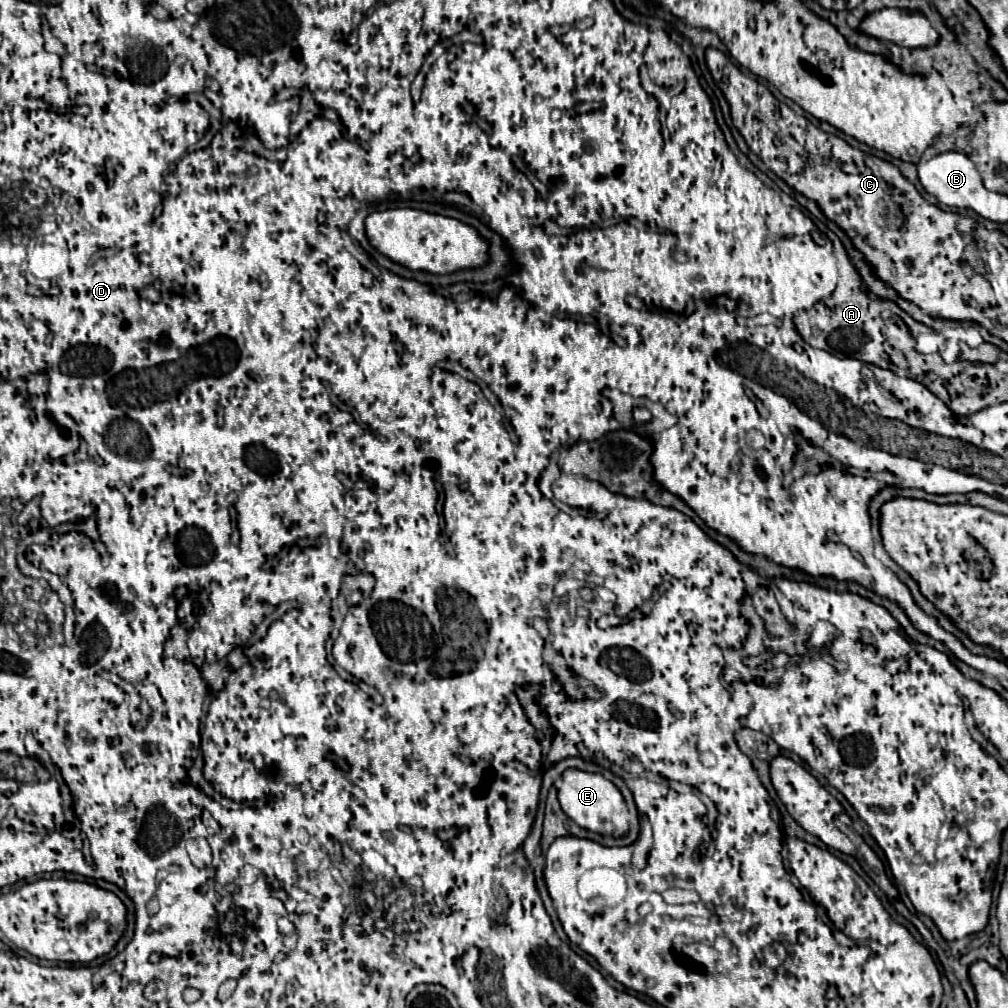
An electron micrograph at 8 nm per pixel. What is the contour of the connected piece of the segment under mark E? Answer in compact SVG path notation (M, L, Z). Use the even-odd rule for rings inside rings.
M567 768L561 776L559 786L559 804L563 812L581 828L587 828L591 832L603 834L603 836L623 836L627 832L627 806L613 782L609 782L605 776L597 772L583 772L577 768Z

